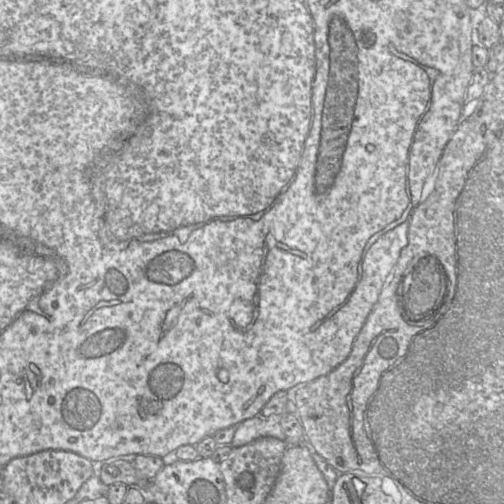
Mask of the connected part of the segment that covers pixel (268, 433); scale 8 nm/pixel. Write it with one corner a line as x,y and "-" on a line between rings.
259,413
233,427
236,427
236,430
230,443
231,447
240,447
261,437
286,440
281,426
281,415
264,416

